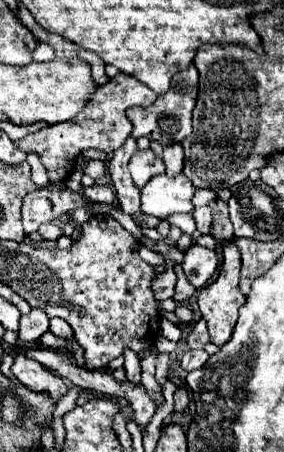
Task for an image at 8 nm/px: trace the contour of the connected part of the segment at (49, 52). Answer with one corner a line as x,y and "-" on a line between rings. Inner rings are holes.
39,43
37,49
33,51
33,61
51,61
51,59
55,59
53,49
49,45
45,45
45,43

